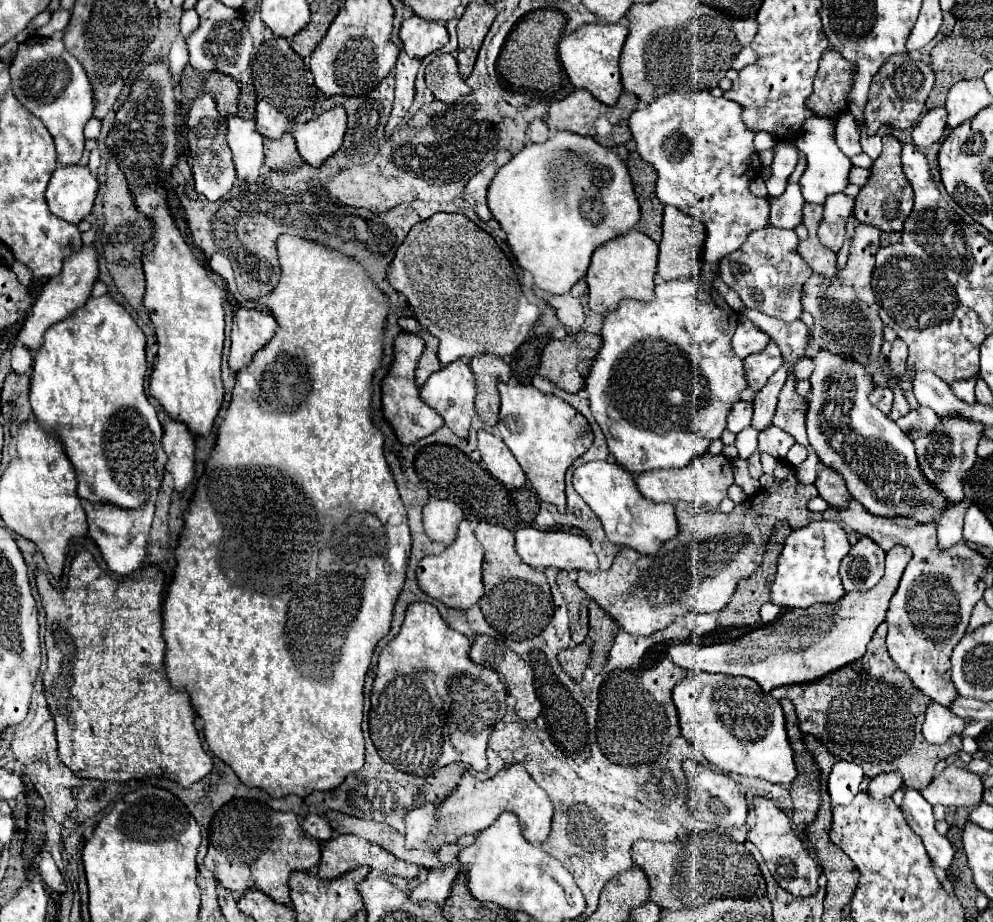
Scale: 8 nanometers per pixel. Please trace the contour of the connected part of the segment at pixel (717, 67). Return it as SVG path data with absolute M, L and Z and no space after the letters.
M646 3L632 5L626 17L630 21L628 25L630 33L620 55L622 85L624 85L624 91L634 93L644 103L650 103L668 91L698 91L698 87L700 89L716 87L718 81L724 79L726 71L730 69L732 59L736 59L742 47L750 45L758 29L756 19L738 19L738 17L712 19L712 21L686 21L686 23L682 21L682 25L676 25L674 21L668 23L668 21L656 19L654 7L646 7Z

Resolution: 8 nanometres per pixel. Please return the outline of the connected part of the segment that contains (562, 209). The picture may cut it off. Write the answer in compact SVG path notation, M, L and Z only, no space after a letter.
M556 131L544 143L530 143L500 167L488 187L488 207L506 233L506 243L520 267L532 273L540 289L554 295L568 293L586 275L596 247L628 233L640 219L640 207L624 161L594 137L582 137L572 131Z

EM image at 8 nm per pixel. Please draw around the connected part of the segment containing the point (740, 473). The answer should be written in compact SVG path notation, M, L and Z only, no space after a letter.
M736 458L731 461L734 475L734 482L739 485L747 496L754 495L760 489L760 482L758 479L752 479L748 474L747 460Z

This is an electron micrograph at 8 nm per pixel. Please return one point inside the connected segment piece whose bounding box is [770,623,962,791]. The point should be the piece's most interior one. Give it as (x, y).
(869, 712)

